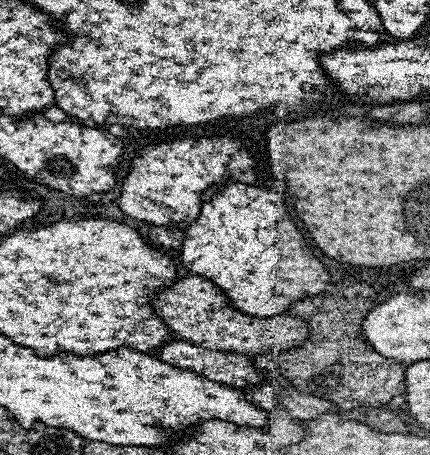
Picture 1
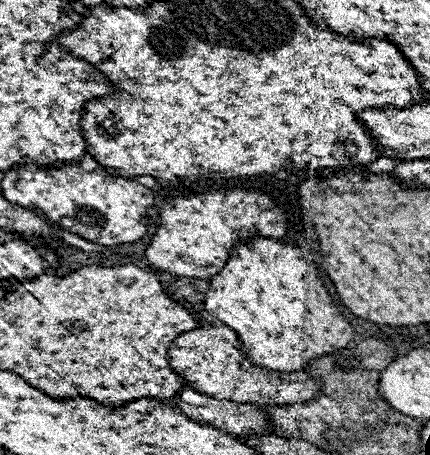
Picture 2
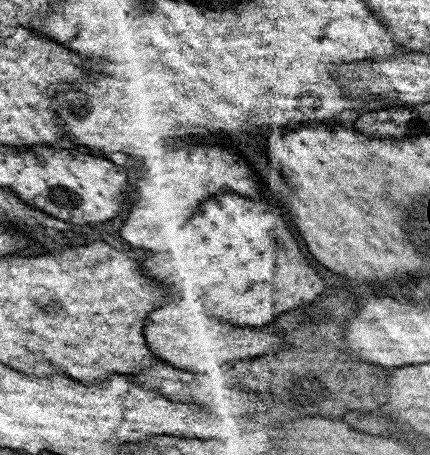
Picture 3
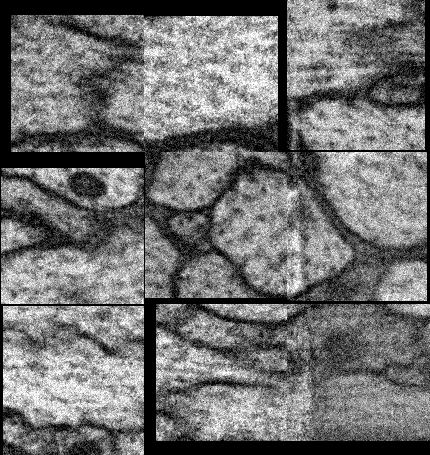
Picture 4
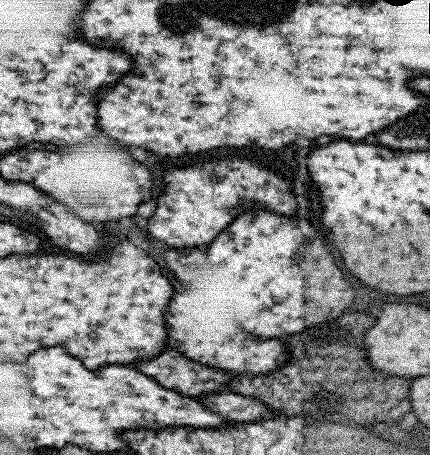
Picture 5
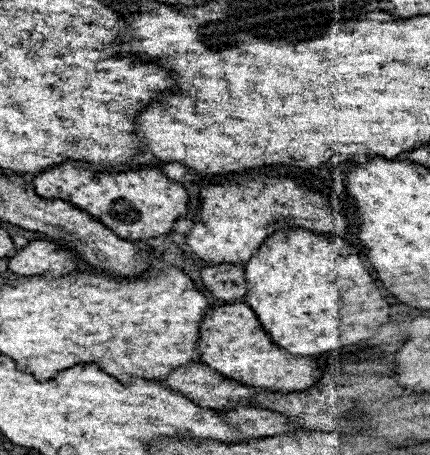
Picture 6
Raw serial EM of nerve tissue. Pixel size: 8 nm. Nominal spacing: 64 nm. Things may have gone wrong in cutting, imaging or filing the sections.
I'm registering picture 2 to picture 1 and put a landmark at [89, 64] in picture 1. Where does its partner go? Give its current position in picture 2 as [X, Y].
[119, 114]

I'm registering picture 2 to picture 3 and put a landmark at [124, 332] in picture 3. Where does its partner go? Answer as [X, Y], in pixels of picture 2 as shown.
[147, 355]

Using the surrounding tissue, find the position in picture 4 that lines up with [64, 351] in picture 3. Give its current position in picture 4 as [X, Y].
[98, 324]

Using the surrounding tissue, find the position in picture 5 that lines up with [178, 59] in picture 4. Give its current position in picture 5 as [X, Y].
[195, 74]

